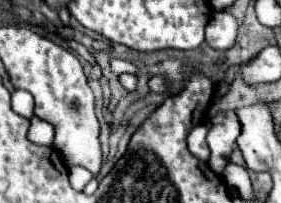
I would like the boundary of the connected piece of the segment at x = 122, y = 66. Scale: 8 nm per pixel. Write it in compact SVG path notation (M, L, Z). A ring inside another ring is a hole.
M112 59L110 62L111 70L115 73L131 73L137 75L138 69L132 63L120 59Z

